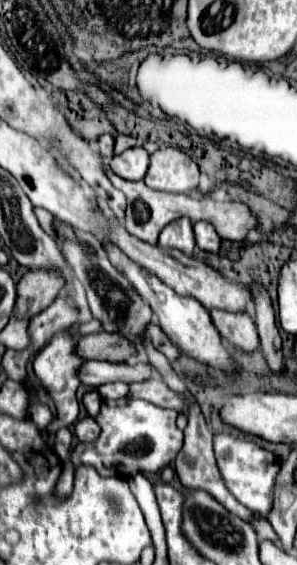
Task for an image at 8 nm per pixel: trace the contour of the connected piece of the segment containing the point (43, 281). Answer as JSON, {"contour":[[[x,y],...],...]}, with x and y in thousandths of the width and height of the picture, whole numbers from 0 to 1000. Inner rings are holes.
{"contour":[[[88,481],[61,499],[61,527],[54,527],[54,563],[101,566],[135,556],[155,542],[182,535],[182,527],[209,513],[209,488],[182,481]]]}

